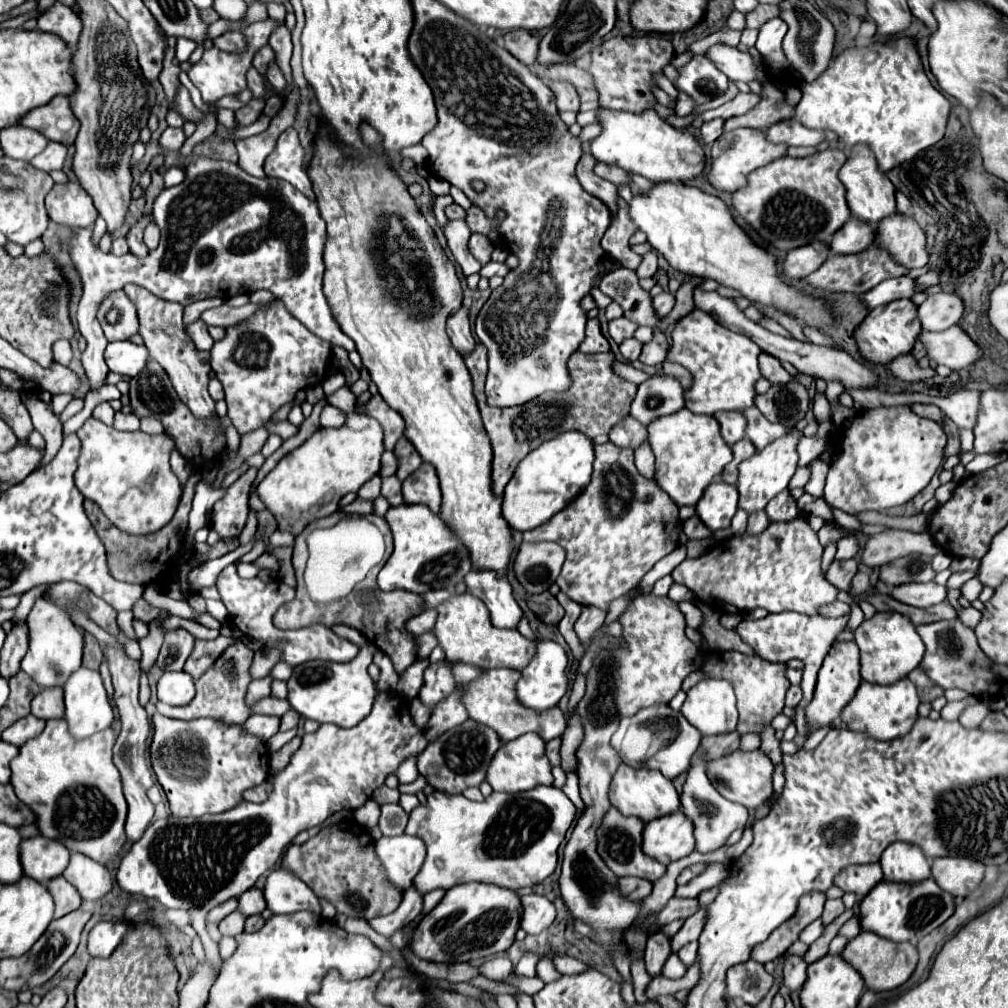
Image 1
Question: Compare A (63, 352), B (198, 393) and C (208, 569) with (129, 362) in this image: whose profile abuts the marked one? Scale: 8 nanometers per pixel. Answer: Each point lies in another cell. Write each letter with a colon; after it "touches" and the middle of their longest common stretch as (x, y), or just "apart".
A: apart
B: touches (147, 350)
C: apart

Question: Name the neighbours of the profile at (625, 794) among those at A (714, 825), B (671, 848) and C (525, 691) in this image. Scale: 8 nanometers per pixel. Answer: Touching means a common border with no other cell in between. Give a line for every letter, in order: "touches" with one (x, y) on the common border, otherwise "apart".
A: touches (679, 801)
B: touches (662, 816)
C: apart

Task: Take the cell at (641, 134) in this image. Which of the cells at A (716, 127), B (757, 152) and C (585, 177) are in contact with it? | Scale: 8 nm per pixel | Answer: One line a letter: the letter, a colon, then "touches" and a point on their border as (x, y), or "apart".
A: touches (701, 141)
B: touches (706, 162)
C: touches (592, 153)

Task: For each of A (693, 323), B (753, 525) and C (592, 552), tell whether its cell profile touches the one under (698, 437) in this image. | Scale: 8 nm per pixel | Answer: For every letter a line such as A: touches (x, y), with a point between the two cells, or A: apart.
A: touches (697, 413)
B: apart
C: touches (665, 492)

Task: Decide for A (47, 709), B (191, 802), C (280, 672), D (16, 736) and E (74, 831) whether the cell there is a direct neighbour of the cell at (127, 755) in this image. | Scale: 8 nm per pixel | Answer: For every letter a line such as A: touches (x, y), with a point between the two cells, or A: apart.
A: apart
B: touches (147, 752)
C: apart
D: apart
E: touches (122, 786)

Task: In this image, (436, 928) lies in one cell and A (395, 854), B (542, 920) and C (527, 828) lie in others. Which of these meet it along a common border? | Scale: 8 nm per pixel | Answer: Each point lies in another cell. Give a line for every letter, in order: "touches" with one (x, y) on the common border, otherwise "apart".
A: apart
B: touches (522, 911)
C: touches (482, 882)

